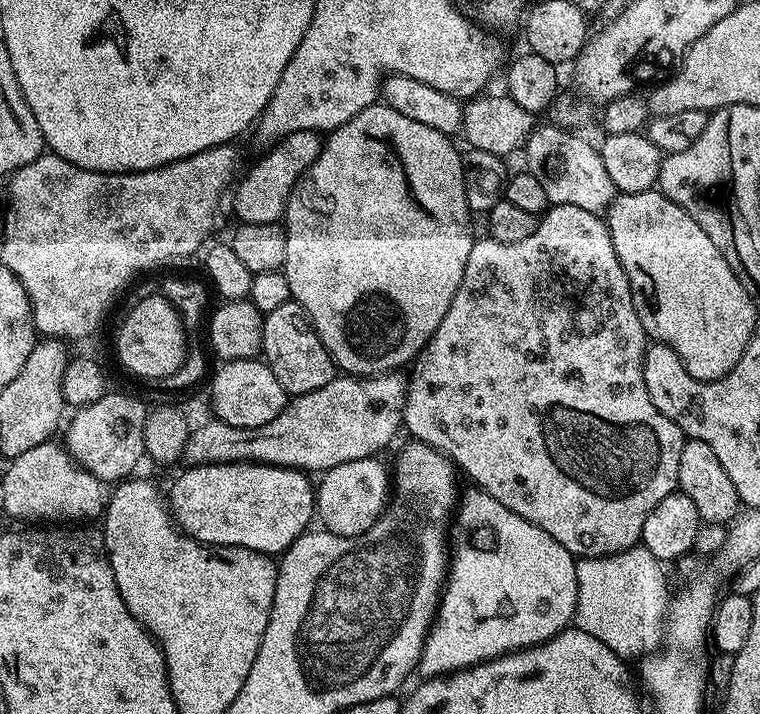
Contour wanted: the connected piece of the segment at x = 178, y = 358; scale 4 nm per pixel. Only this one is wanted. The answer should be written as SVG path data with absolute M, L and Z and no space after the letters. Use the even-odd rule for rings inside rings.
M163 294L142 297L125 314L120 324L120 337L116 340L116 352L120 355L121 366L144 380L162 382L182 366L188 354L188 336L180 315Z

